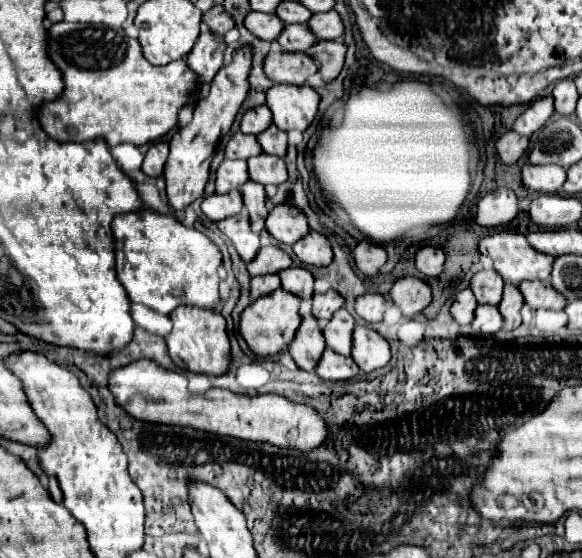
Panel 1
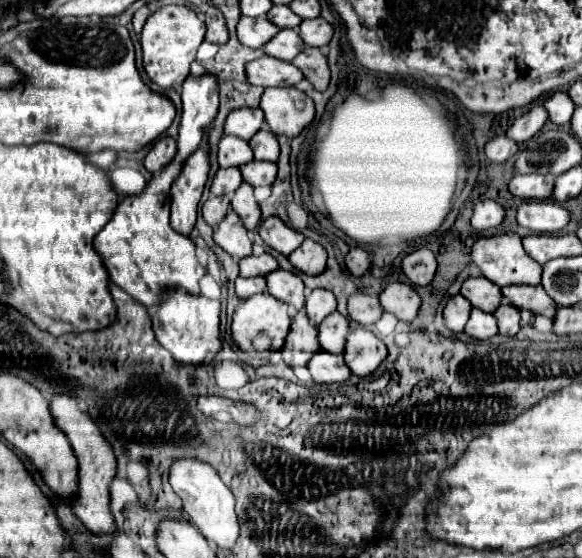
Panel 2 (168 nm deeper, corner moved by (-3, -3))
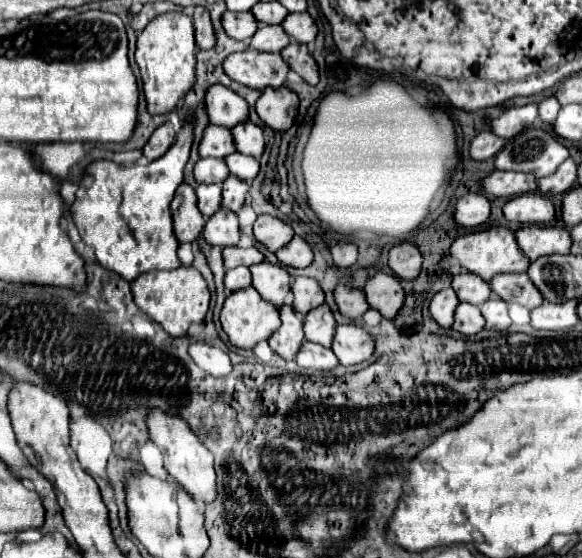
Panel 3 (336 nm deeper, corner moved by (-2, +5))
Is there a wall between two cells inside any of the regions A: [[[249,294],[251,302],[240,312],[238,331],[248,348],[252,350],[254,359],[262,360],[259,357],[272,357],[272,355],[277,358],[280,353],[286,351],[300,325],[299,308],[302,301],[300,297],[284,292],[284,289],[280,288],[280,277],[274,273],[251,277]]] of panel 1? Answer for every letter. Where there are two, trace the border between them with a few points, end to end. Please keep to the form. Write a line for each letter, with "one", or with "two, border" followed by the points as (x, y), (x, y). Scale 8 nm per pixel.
A: two, border (279, 288), (275, 288), (267, 294), (251, 300)

